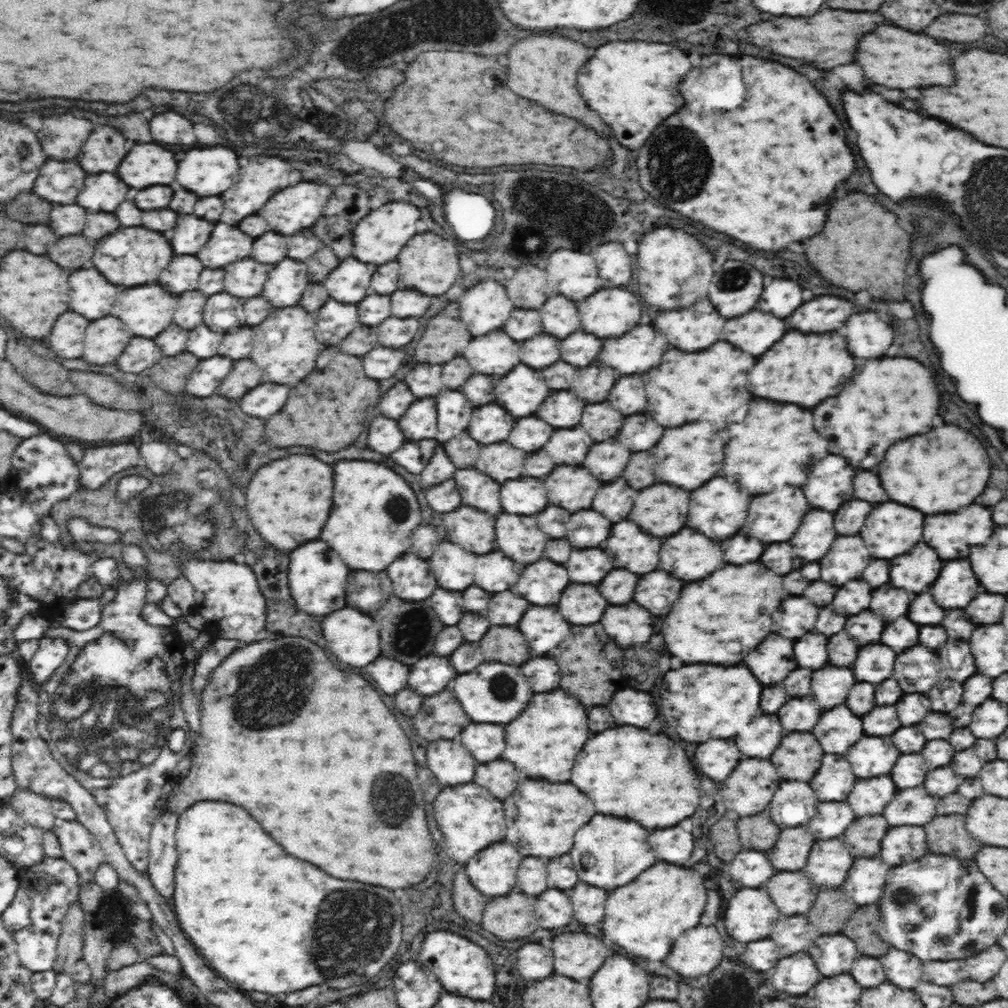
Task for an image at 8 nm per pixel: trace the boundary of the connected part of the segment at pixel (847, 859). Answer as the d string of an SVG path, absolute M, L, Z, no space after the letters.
M818 840L816 846L812 846L804 872L814 884L840 886L852 864L854 858L842 840Z

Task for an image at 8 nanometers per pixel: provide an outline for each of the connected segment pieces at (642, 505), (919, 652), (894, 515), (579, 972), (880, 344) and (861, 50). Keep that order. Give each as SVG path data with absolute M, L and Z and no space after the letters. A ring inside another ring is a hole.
M654 484L638 492L628 520L654 536L676 534L688 516L690 492L678 486Z
M912 646L906 652L898 654L896 666L894 666L894 676L896 670L902 670L904 678L910 684L900 684L904 694L926 694L932 684L940 682L940 658L928 650L926 646ZM914 684L914 686L912 686Z
M884 502L870 512L860 536L874 558L896 558L900 554L908 554L908 550L922 540L922 522L924 514L920 510L912 510L898 502Z
M582 932L556 936L552 950L554 970L574 980L590 978L592 972L604 964L608 954L606 946L596 936Z
M876 312L852 314L844 326L848 350L856 358L880 358L886 356L888 346L894 340L892 328L880 320Z
M880 26L860 40L856 62L862 66L866 78L874 80L876 84L906 90L916 86L932 86L932 82L952 82L948 54L950 52L930 36L914 34L896 26Z

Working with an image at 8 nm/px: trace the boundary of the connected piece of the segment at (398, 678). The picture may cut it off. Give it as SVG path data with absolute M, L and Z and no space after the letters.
M378 658L376 662L368 664L364 670L376 682L376 686L390 696L408 688L410 668L406 664L400 664L400 662L390 660L390 658Z

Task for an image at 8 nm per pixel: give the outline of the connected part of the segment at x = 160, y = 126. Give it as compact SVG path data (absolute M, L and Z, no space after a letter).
M176 112L160 114L150 120L150 132L156 142L164 144L194 144L196 136L192 132L192 122Z

